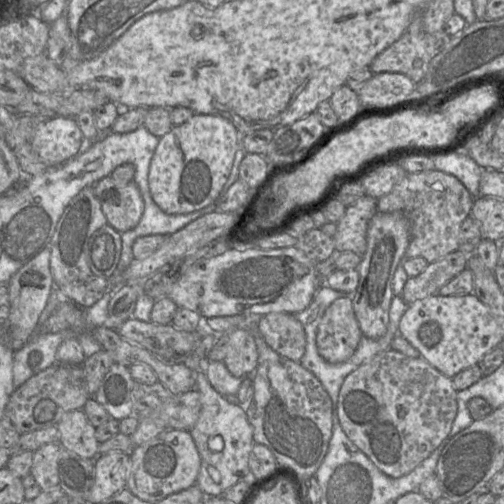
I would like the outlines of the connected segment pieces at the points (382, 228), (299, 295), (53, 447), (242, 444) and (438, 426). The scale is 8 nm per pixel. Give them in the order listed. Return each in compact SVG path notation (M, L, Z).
M377 212L370 220L366 234L366 251L357 267L359 283L354 294L345 294L351 297L355 317L358 321L363 336L370 339L382 337L389 323L389 309L393 298L392 280L397 266L403 262L405 252L410 241L410 223L406 216L399 212L382 213Z
M250 246L245 250L231 248L194 264L172 285L168 297L178 308L190 309L206 319L238 314L266 315L272 312L296 314L310 305L320 286L316 264L295 246L269 250Z
M49 443L34 452L30 474L34 477L42 491L54 489L59 484L59 451L59 443Z
M197 371L195 389L200 393L201 411L197 422L190 430L201 458L200 471L196 484L205 495L222 496L224 492L243 479L251 479L249 457L254 445L253 427L248 421L245 407L228 402L225 396L217 392L203 371Z
M388 349L384 352L378 353L371 360L362 364L346 377L341 386L338 398L338 418L347 437L380 471L389 477L399 478L410 473L420 463L427 459L449 435L458 411L457 392L458 391L456 391L453 386L452 379L439 372L421 356L412 358L399 351Z

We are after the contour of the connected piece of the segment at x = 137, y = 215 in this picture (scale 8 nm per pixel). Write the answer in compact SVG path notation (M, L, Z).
M109 175L97 181L93 189L109 225L120 233L138 225L145 205L134 181L117 182Z

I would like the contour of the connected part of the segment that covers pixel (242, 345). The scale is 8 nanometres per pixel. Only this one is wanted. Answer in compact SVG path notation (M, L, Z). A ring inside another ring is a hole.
M245 328L228 332L227 354L223 360L229 372L236 376L247 376L255 372L258 351L253 335Z

